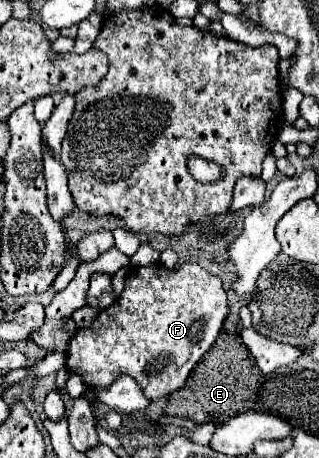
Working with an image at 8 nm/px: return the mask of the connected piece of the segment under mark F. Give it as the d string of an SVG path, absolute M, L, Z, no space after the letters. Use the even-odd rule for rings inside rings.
M162 263L132 267L126 277L126 299L120 295L114 305L100 311L90 327L80 329L70 341L66 367L72 373L84 375L86 385L110 385L114 375L128 373L134 377L148 399L160 399L184 387L192 367L216 341L224 319L228 317L228 299L222 281L198 265L184 263L178 269L166 269Z

